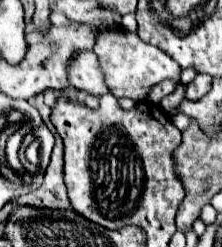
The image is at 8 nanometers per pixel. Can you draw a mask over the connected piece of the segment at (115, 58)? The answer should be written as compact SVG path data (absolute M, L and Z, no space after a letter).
M122 29L100 31L98 45L94 45L94 53L98 55L106 85L110 87L114 97L130 97L134 101L142 101L146 99L146 89L154 83L162 83L164 79L180 79L182 69L178 67L178 63L174 63L164 51L158 51L158 47L142 43L136 33L124 33Z

